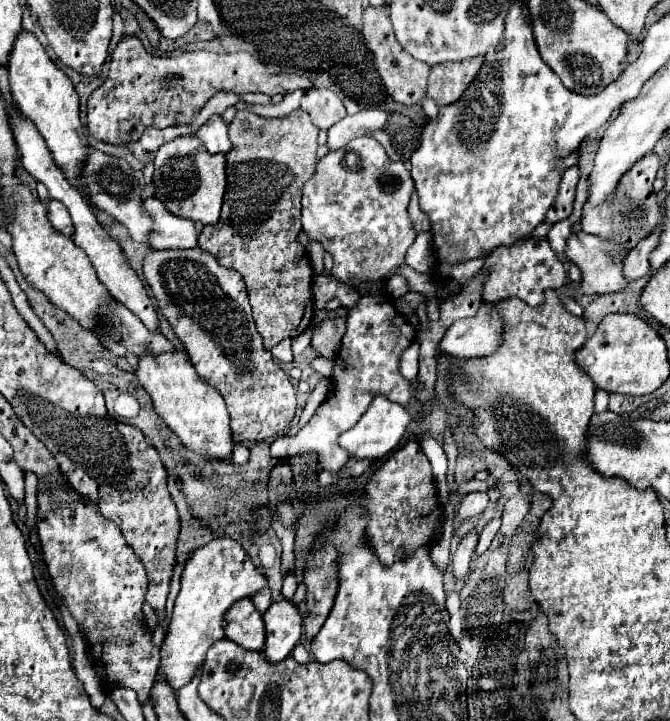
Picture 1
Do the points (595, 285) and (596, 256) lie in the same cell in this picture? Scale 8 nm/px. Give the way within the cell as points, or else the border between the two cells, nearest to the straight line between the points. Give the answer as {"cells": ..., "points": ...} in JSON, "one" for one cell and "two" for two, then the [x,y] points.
{"cells":"one","points":[[593,271]]}

